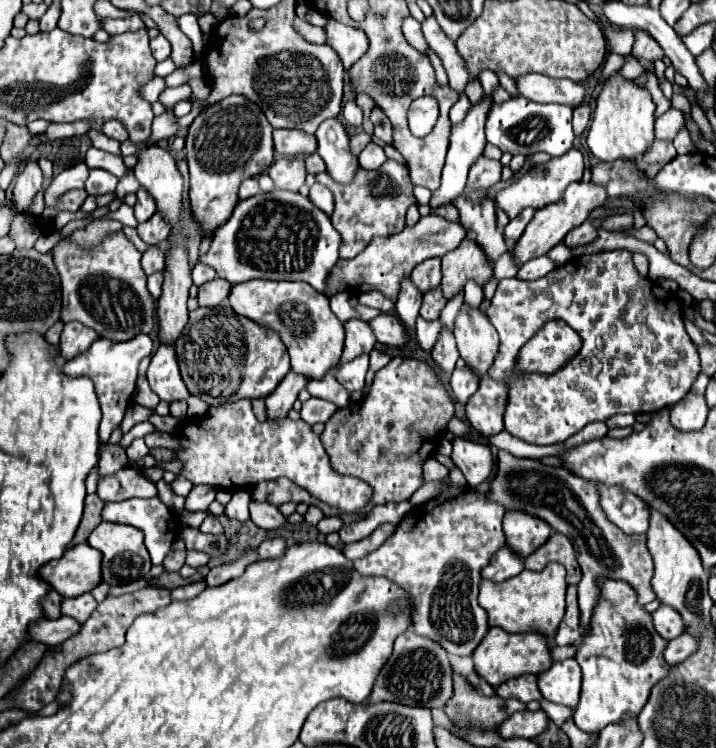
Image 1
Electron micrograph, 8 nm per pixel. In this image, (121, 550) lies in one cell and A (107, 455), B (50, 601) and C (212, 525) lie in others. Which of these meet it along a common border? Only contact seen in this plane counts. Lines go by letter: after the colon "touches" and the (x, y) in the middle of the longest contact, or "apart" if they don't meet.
A: apart
B: apart
C: apart

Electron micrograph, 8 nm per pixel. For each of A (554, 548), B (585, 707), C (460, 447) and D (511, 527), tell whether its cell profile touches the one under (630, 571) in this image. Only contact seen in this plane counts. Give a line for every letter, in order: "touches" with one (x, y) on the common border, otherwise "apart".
A: touches (574, 550)
B: touches (601, 596)
C: touches (494, 471)
D: touches (533, 515)

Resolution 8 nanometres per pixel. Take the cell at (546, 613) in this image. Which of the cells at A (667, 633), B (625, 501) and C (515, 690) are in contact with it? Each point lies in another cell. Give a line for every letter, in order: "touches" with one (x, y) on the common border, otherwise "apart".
A: apart
B: apart
C: apart

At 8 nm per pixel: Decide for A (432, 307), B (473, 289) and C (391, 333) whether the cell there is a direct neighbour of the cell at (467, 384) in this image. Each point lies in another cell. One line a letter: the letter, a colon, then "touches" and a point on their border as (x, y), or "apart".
A: apart
B: apart
C: apart

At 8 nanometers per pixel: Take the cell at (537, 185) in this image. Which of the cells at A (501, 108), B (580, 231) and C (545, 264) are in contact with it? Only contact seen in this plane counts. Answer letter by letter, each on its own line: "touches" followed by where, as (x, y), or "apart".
A: touches (564, 153)
B: apart
C: apart

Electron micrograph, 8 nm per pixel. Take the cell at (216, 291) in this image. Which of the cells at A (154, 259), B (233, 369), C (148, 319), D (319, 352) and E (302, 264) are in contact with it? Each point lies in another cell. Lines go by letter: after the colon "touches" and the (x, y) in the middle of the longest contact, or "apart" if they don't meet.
A: apart
B: touches (214, 307)
C: apart
D: touches (229, 294)
E: touches (225, 279)

